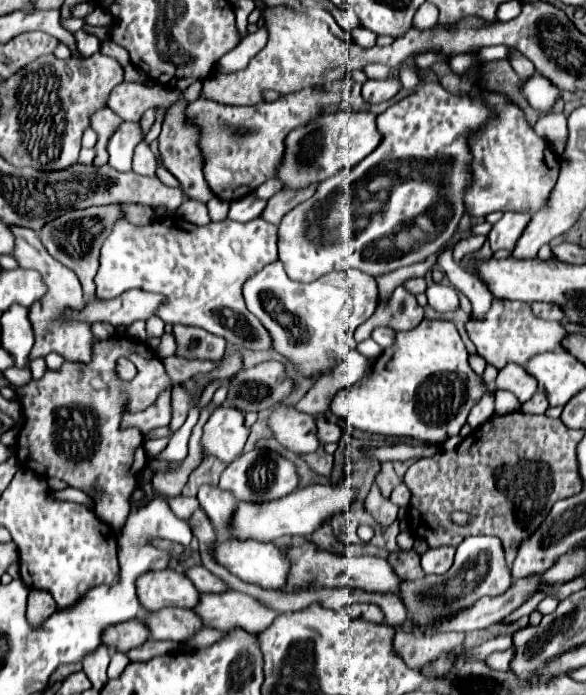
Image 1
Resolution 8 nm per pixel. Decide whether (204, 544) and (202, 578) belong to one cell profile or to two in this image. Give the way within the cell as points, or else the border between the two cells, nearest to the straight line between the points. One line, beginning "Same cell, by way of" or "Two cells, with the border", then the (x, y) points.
Two cells, with the border (201, 564), (211, 573), (220, 577), (230, 587), (228, 591)

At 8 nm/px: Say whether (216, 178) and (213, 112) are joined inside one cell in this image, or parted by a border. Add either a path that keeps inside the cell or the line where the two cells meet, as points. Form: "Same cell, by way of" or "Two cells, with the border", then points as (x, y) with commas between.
Same cell, by way of (215, 146)

